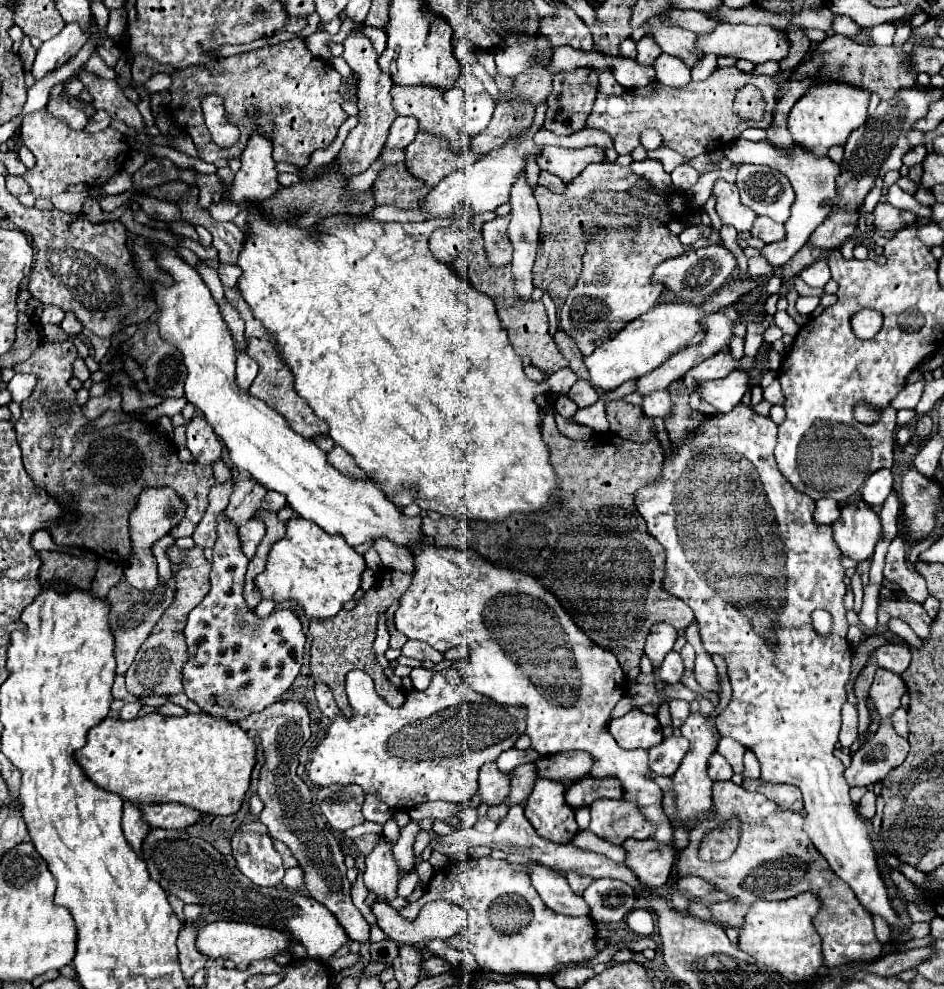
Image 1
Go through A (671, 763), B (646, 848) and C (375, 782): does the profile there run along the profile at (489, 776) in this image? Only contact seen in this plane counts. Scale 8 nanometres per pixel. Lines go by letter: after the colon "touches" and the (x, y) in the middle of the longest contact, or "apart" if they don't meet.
A: apart
B: apart
C: touches (479, 771)

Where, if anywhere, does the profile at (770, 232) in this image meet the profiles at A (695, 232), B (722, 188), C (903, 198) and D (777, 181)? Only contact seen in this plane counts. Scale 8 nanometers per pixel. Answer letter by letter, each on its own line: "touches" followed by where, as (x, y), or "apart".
A: apart
B: touches (753, 223)
C: apart
D: touches (772, 219)

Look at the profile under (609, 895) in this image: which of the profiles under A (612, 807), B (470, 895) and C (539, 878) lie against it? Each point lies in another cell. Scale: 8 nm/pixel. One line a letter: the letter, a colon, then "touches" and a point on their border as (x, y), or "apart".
A: apart
B: touches (593, 920)
C: touches (587, 905)

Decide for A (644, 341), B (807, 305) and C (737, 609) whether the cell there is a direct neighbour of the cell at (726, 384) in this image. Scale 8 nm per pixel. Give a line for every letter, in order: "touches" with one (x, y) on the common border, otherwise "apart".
A: apart
B: apart
C: touches (730, 410)

